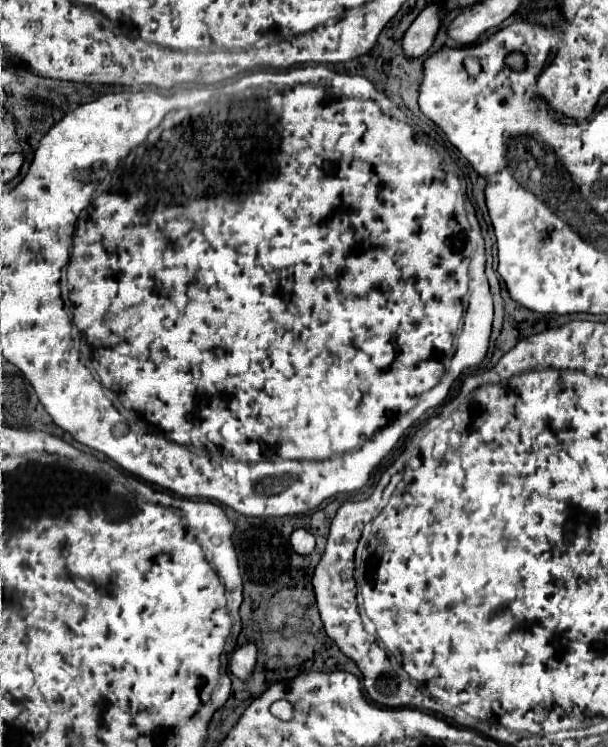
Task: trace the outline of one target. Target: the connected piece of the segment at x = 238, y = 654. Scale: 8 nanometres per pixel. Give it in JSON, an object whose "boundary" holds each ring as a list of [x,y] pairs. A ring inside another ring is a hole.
{"boundary":[[[247,643],[231,653],[231,673],[241,681],[253,675],[255,663],[257,663],[257,647],[253,643]]]}

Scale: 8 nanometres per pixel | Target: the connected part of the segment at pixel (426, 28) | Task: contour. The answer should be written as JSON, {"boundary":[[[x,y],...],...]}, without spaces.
{"boundary":[[[441,1],[427,5],[419,13],[419,17],[411,23],[411,27],[407,29],[405,39],[403,39],[403,51],[411,59],[421,57],[433,45],[435,35],[437,35],[439,27],[441,27],[441,17],[445,13],[441,7],[443,7]]]}

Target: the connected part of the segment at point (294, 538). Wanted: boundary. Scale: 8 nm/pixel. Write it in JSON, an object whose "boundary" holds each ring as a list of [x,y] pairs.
{"boundary":[[[297,529],[291,535],[291,545],[299,555],[309,555],[315,549],[315,537],[307,529]]]}

